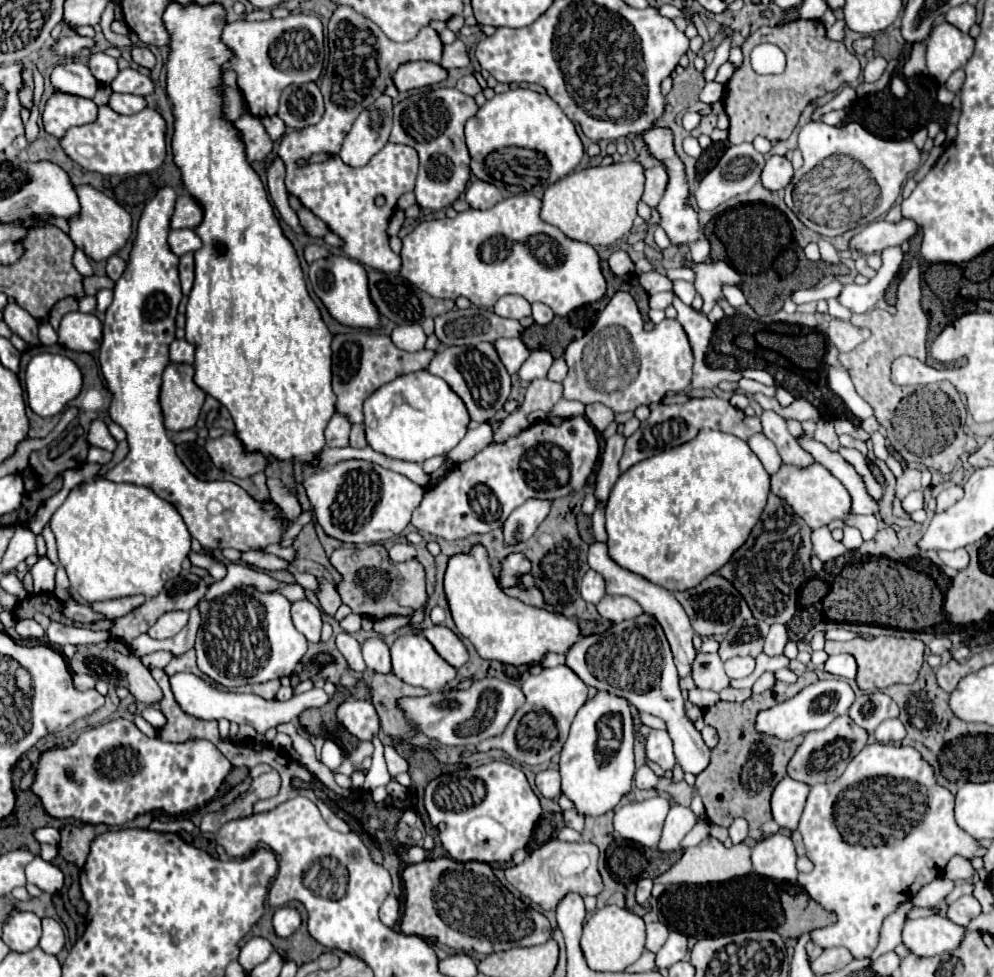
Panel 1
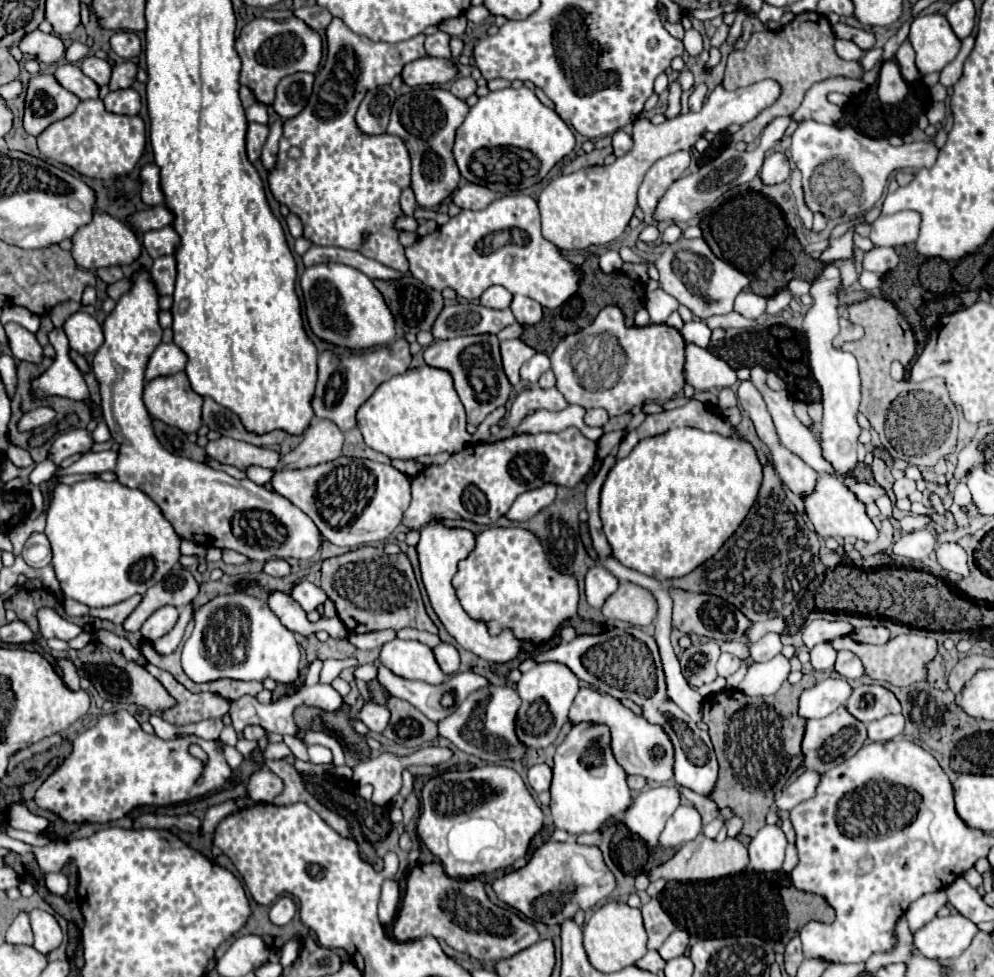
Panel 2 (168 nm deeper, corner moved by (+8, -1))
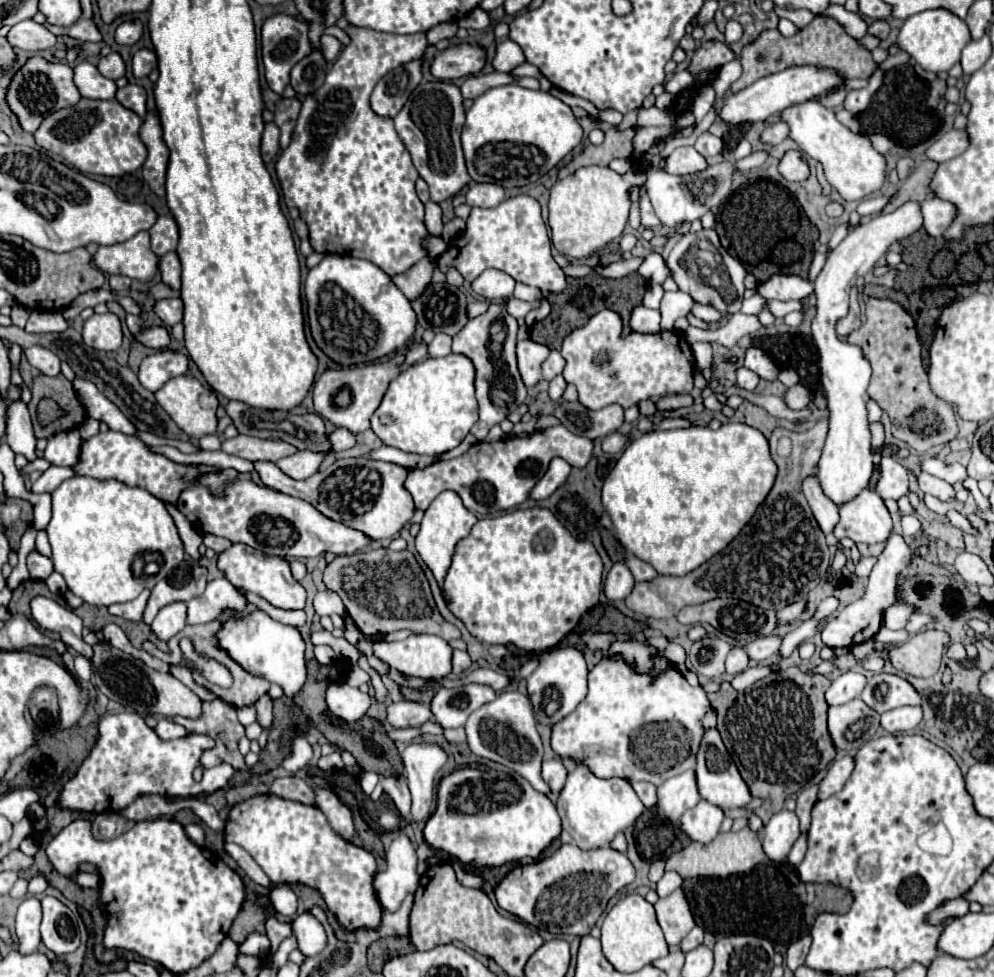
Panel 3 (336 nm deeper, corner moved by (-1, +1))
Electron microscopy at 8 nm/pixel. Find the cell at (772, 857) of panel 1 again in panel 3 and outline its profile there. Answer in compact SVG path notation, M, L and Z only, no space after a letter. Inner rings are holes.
M777 812L763 828L763 852L773 862L787 860L795 840L799 838L799 820L793 812Z

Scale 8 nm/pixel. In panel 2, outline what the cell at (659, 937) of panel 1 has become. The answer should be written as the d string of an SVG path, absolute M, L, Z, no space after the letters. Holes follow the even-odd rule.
M650 900L648 904L644 904L642 916L644 916L644 928L648 932L648 948L658 950L660 944L664 944L664 940L674 932L676 926L658 900Z

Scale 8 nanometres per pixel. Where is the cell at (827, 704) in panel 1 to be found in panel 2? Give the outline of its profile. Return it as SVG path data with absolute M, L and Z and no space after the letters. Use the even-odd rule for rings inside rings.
M826 678L800 696L798 714L806 720L824 718L832 714L836 708L844 706L850 694L852 694L852 686L846 680Z

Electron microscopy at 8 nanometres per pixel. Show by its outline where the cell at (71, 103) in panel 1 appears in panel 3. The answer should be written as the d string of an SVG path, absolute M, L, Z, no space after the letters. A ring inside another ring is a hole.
M29 58L27 64L15 72L11 86L7 90L7 102L11 106L11 110L17 114L19 124L23 130L27 132L35 132L41 122L45 120L45 116L61 110L61 108L69 108L75 106L81 100L81 94L77 90L77 86L73 84L73 70L67 64L61 62L47 62L43 58Z

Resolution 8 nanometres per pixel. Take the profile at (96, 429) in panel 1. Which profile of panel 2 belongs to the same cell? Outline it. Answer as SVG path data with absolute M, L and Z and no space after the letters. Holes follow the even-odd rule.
M72 430L68 434L62 434L60 438L56 438L50 446L48 458L54 464L60 464L64 458L78 454L78 452L88 452L92 448L92 436L86 430Z

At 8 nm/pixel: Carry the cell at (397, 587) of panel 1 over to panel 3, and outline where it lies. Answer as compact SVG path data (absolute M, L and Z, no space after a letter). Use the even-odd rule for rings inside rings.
M387 548L359 552L353 556L335 556L335 560L325 568L323 582L329 590L341 596L349 616L365 636L389 634L407 628L413 634L435 634L443 640L461 638L461 632L453 624L445 622L437 612L429 582L409 550L399 552L397 562L389 558Z

